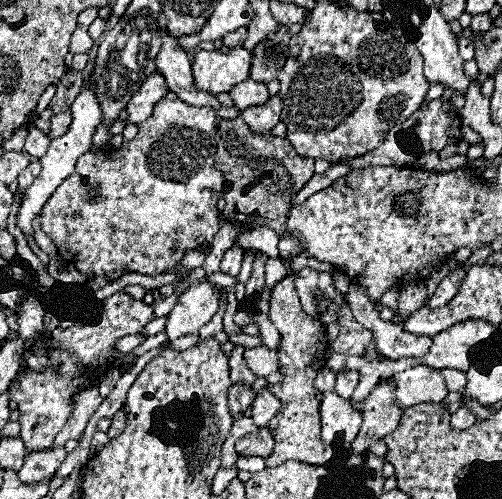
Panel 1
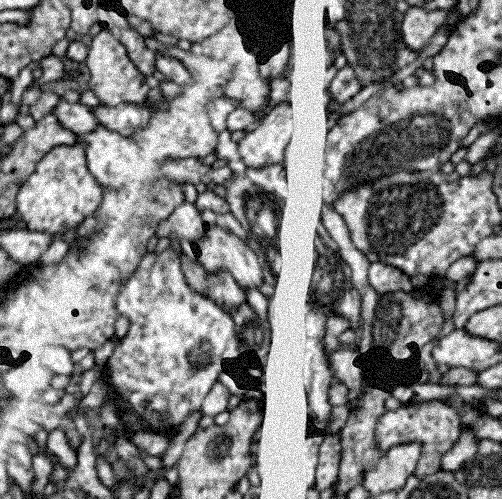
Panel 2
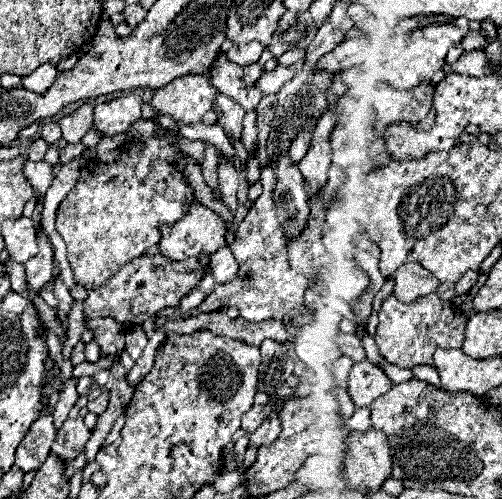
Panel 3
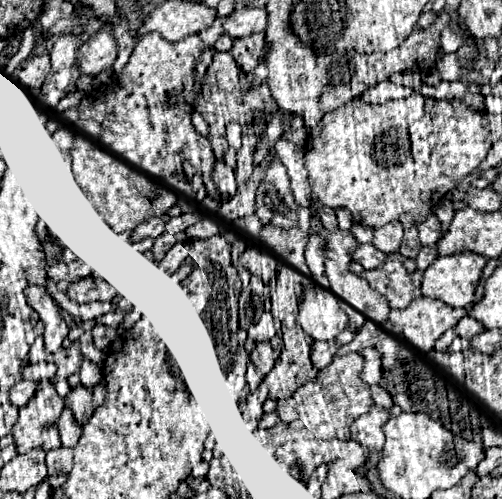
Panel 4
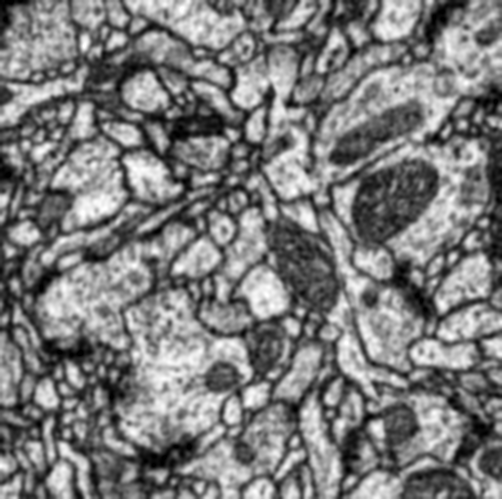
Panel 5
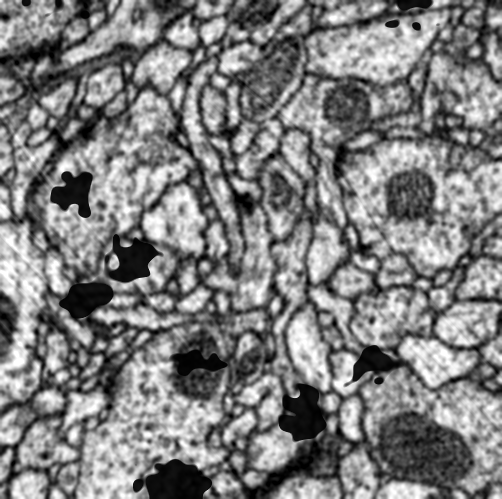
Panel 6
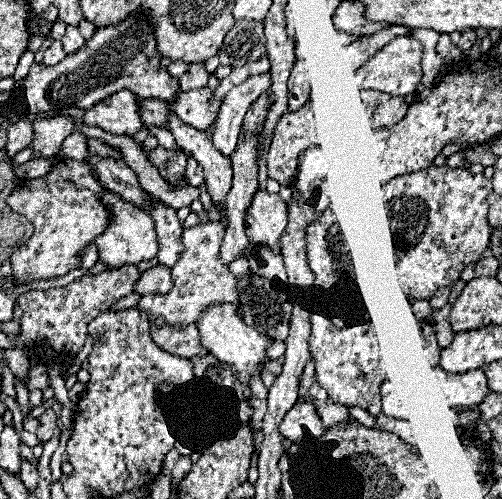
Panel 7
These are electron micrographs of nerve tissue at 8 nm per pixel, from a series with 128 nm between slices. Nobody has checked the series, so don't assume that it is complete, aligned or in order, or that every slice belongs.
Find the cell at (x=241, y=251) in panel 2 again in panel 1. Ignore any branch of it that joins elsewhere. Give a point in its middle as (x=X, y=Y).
(x=341, y=422)

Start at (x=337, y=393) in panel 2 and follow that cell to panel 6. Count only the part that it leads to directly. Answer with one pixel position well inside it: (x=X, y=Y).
(x=348, y=371)

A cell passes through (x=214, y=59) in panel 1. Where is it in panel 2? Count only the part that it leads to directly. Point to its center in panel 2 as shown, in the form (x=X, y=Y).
(x=116, y=82)

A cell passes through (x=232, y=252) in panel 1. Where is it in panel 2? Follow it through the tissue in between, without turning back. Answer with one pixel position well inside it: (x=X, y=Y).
(x=187, y=220)

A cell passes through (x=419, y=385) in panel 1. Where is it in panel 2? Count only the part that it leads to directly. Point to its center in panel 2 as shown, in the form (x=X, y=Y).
(x=457, y=349)

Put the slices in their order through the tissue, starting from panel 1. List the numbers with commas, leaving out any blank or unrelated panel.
1, 4, 6, 3, 7, 5, 2

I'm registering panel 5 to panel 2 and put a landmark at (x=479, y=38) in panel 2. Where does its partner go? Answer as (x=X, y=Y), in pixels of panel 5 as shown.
(x=467, y=19)

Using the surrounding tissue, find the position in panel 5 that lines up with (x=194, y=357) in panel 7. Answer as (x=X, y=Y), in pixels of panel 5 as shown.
(x=249, y=333)

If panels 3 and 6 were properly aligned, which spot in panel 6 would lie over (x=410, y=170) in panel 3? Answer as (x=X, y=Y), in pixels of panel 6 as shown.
(x=393, y=162)

